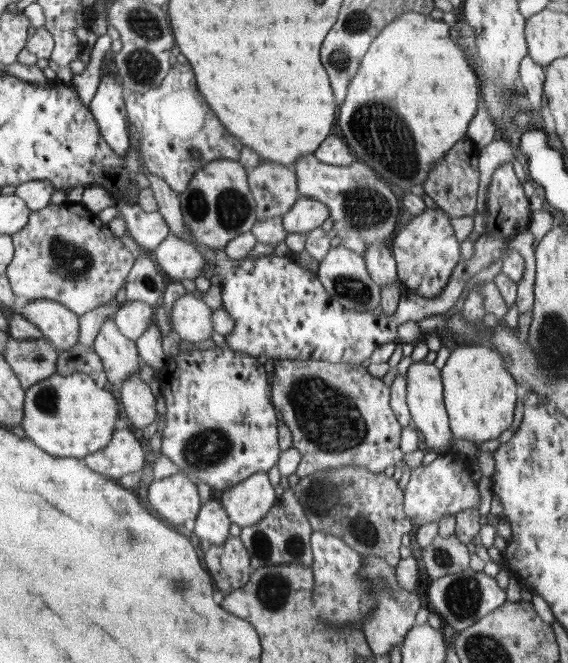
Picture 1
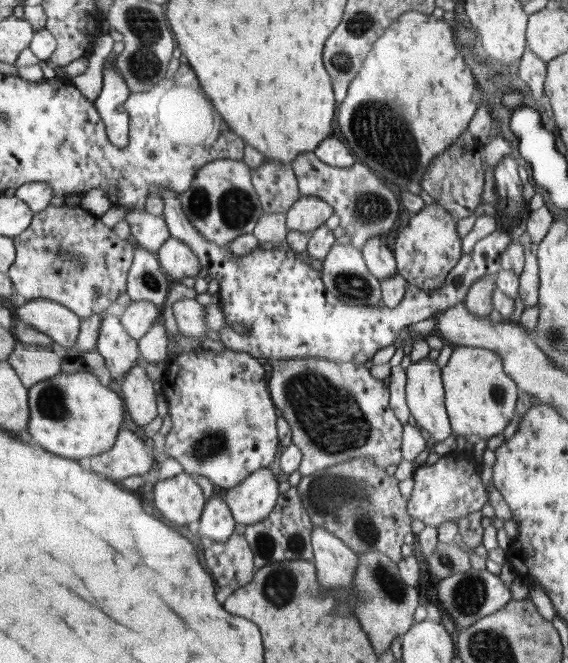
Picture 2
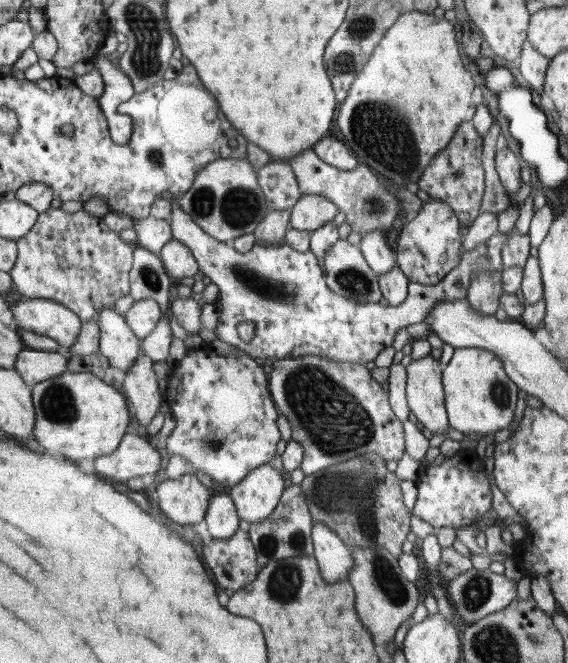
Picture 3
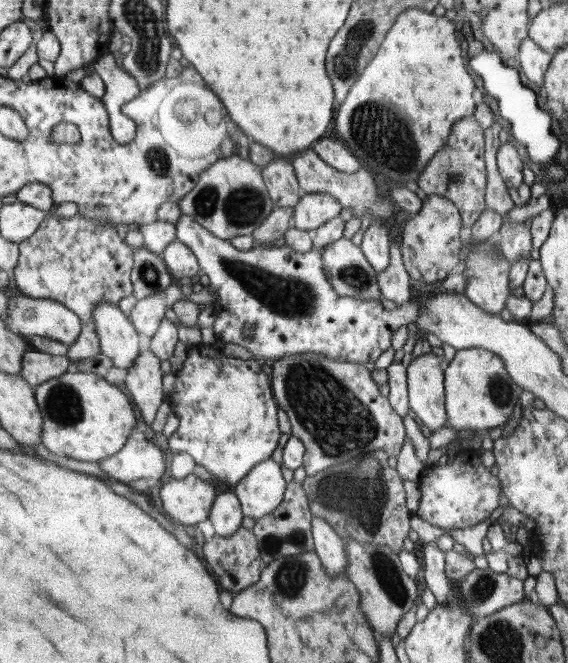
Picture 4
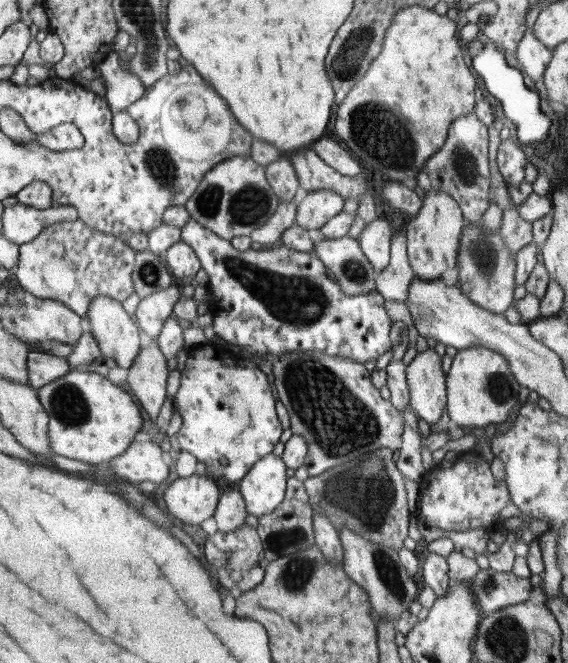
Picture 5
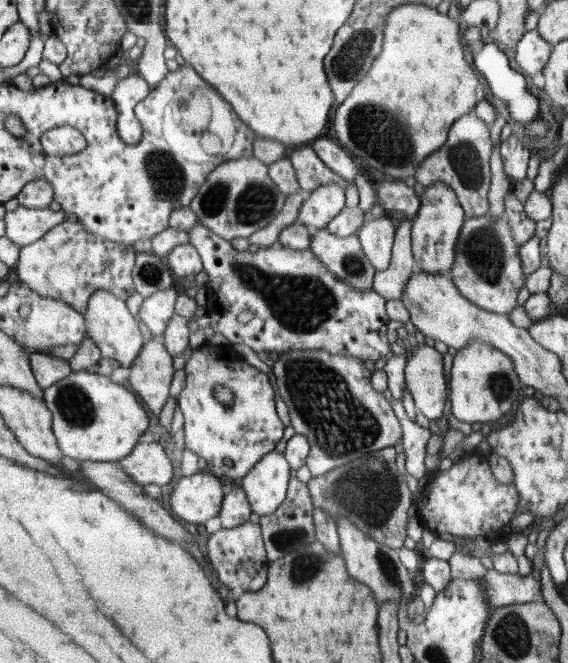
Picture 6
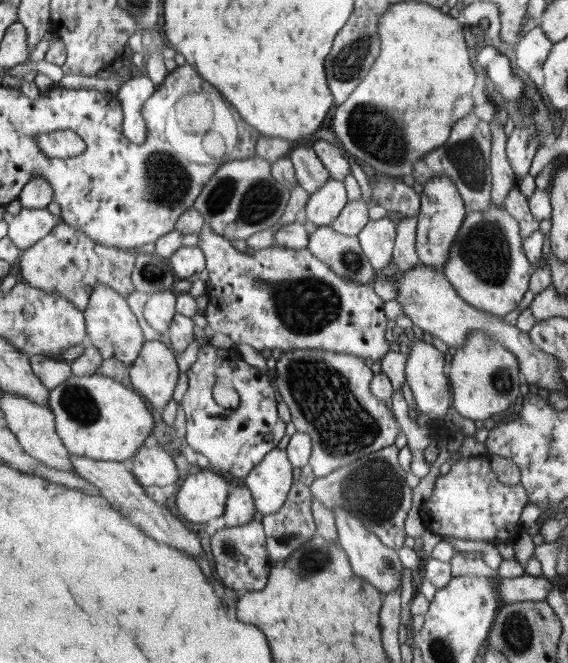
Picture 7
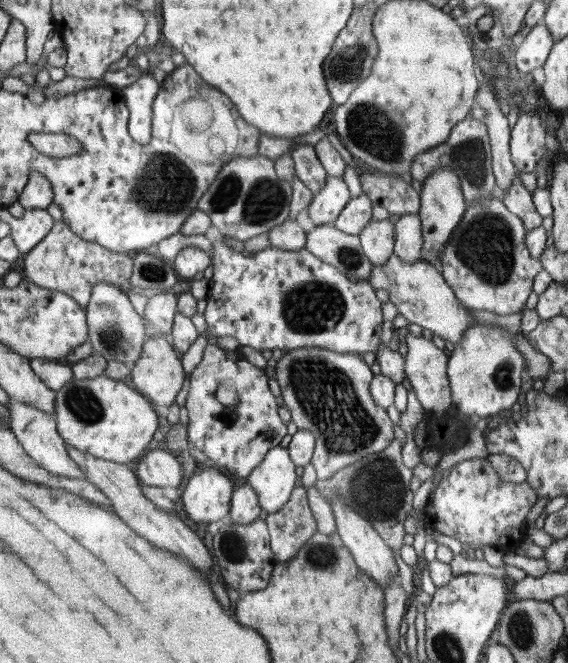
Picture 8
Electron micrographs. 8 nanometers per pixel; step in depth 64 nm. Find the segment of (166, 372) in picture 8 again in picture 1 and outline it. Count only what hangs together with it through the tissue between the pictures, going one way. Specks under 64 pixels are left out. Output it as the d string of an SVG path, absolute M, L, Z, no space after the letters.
M136 373L119 386L120 400L124 405L124 412L132 424L143 430L156 420L156 396L152 394L150 386L142 380L140 373Z

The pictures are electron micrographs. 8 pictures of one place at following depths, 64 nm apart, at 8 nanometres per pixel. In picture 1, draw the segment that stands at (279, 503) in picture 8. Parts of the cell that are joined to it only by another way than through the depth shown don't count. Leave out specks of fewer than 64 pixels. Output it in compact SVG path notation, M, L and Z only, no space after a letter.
M258 472L235 487L226 489L220 500L231 522L243 529L259 523L271 511L276 494L268 474Z

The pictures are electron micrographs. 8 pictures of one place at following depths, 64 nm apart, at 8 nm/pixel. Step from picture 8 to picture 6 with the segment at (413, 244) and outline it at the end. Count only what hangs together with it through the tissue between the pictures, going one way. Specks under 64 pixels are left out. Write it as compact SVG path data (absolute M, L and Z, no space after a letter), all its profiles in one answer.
M398 219L390 264L375 275L374 289L384 300L401 300L410 275L417 269L410 244L412 225L412 221Z

